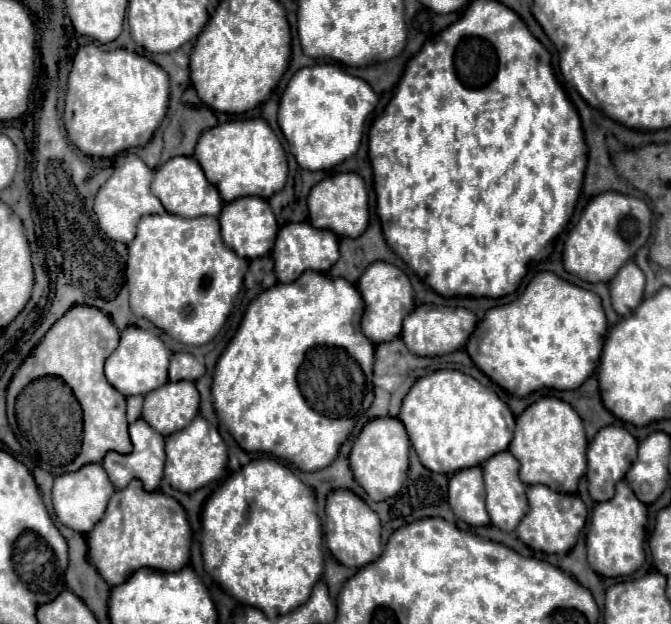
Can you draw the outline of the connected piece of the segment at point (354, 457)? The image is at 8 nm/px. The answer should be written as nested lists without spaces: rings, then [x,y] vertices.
[[[392,416],[374,418],[362,428],[360,436],[354,440],[350,452],[350,468],[354,472],[356,482],[366,490],[366,494],[372,500],[380,502],[394,496],[402,488],[408,472],[408,452],[410,452],[410,440],[404,424]]]

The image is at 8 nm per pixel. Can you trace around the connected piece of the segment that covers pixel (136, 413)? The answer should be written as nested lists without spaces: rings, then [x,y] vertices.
[[[130,396],[128,398],[128,422],[130,424],[140,418],[140,414],[142,414],[142,402],[144,402],[144,396]]]

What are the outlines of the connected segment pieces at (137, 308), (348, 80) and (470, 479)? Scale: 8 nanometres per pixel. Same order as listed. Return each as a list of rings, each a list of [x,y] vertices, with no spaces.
[[[144,216],[138,222],[134,242],[128,246],[126,286],[130,290],[130,308],[180,344],[208,344],[224,326],[248,266],[248,260],[224,246],[214,216]]]
[[[316,64],[298,70],[288,82],[280,100],[278,124],[304,170],[330,170],[356,154],[364,122],[376,104],[378,96],[362,78],[334,64]]]
[[[480,466],[460,470],[450,478],[448,502],[452,512],[466,524],[470,526],[490,524],[484,506],[484,480],[480,474]]]

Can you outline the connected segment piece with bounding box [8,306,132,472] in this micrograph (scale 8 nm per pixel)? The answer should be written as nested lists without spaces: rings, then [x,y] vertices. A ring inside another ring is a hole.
[[[72,306],[56,326],[52,326],[42,342],[32,350],[32,354],[24,360],[24,364],[16,370],[10,386],[8,386],[8,408],[14,408],[16,396],[28,386],[32,380],[42,376],[58,376],[62,378],[78,398],[84,414],[84,440],[82,450],[76,460],[68,466],[68,470],[80,470],[86,464],[102,462],[106,452],[114,450],[118,454],[130,454],[132,442],[128,436],[126,422],[126,396],[122,396],[116,388],[112,388],[104,376],[104,360],[116,350],[120,340],[120,332],[112,324],[112,320],[92,308],[92,306]]]

